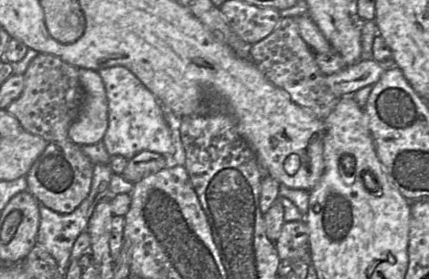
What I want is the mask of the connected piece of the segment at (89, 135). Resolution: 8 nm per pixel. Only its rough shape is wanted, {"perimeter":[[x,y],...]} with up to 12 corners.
{"perimeter":[[78,69],[84,99],[68,129],[78,146],[102,141],[108,102],[97,71]]}

